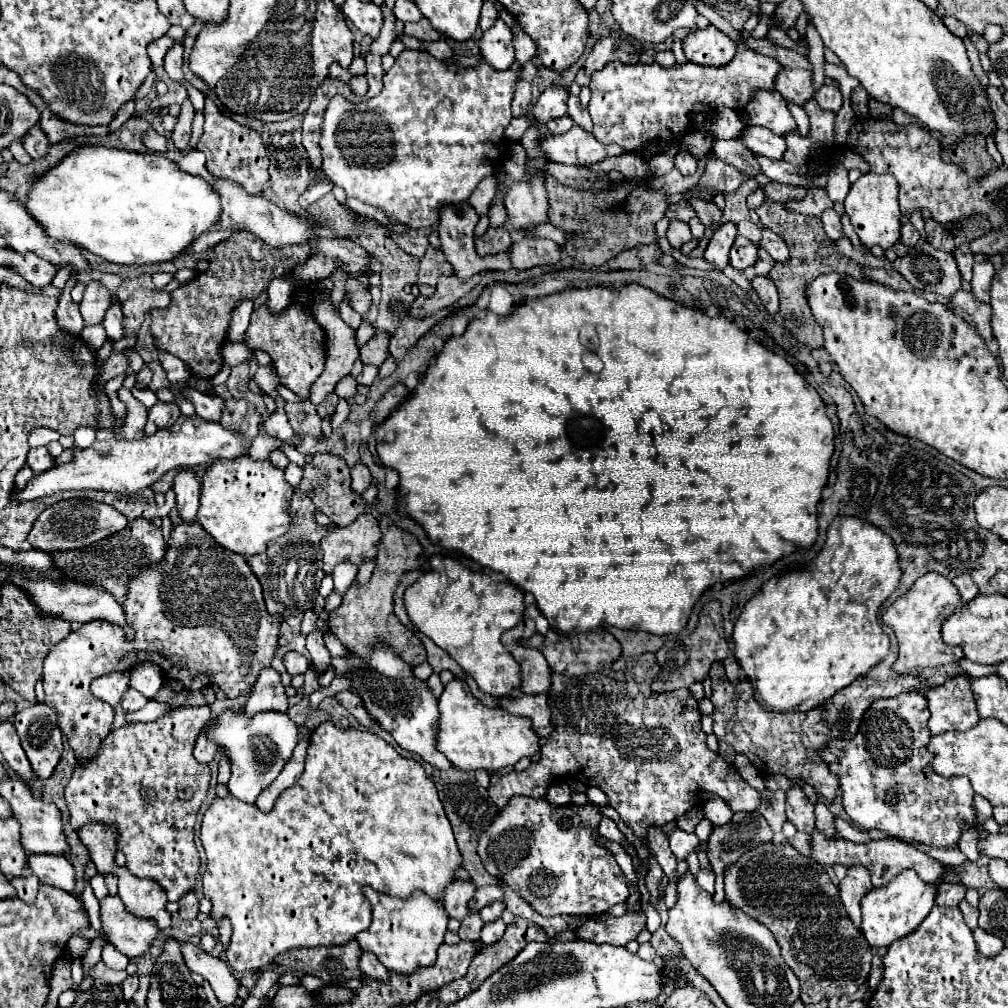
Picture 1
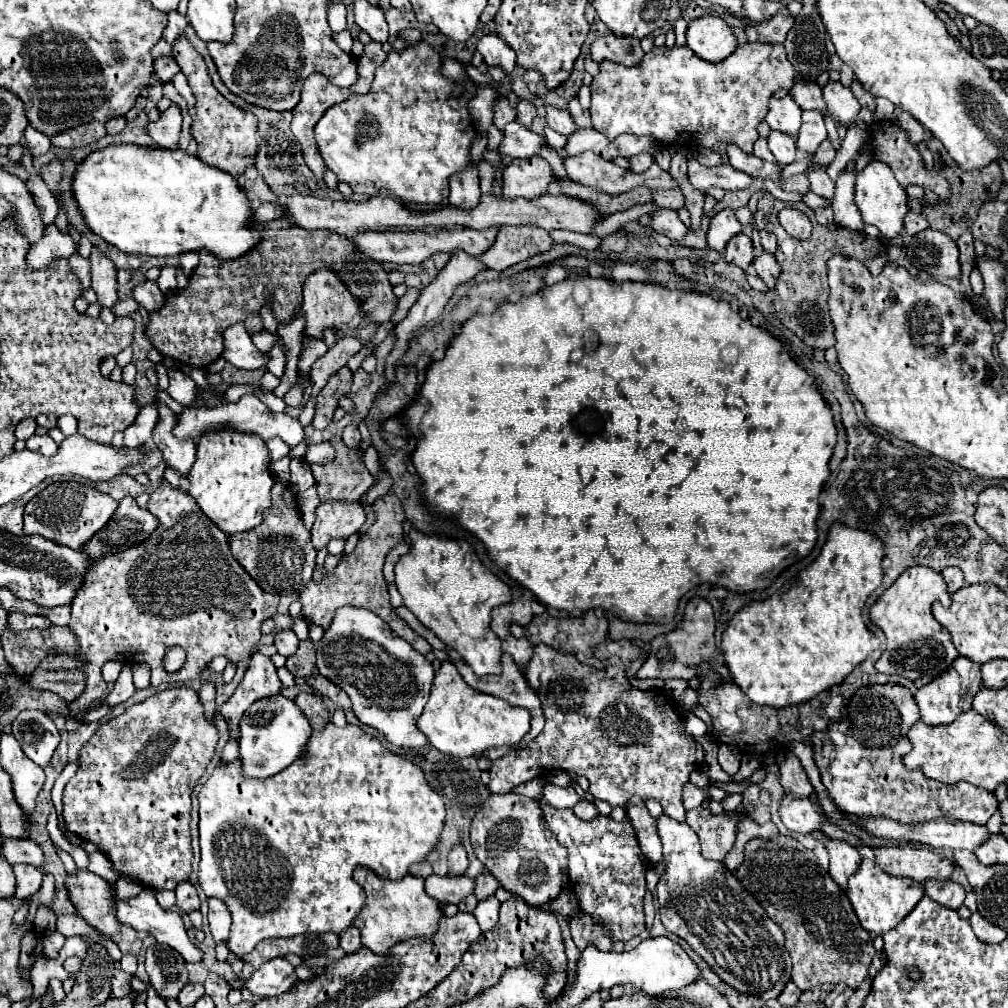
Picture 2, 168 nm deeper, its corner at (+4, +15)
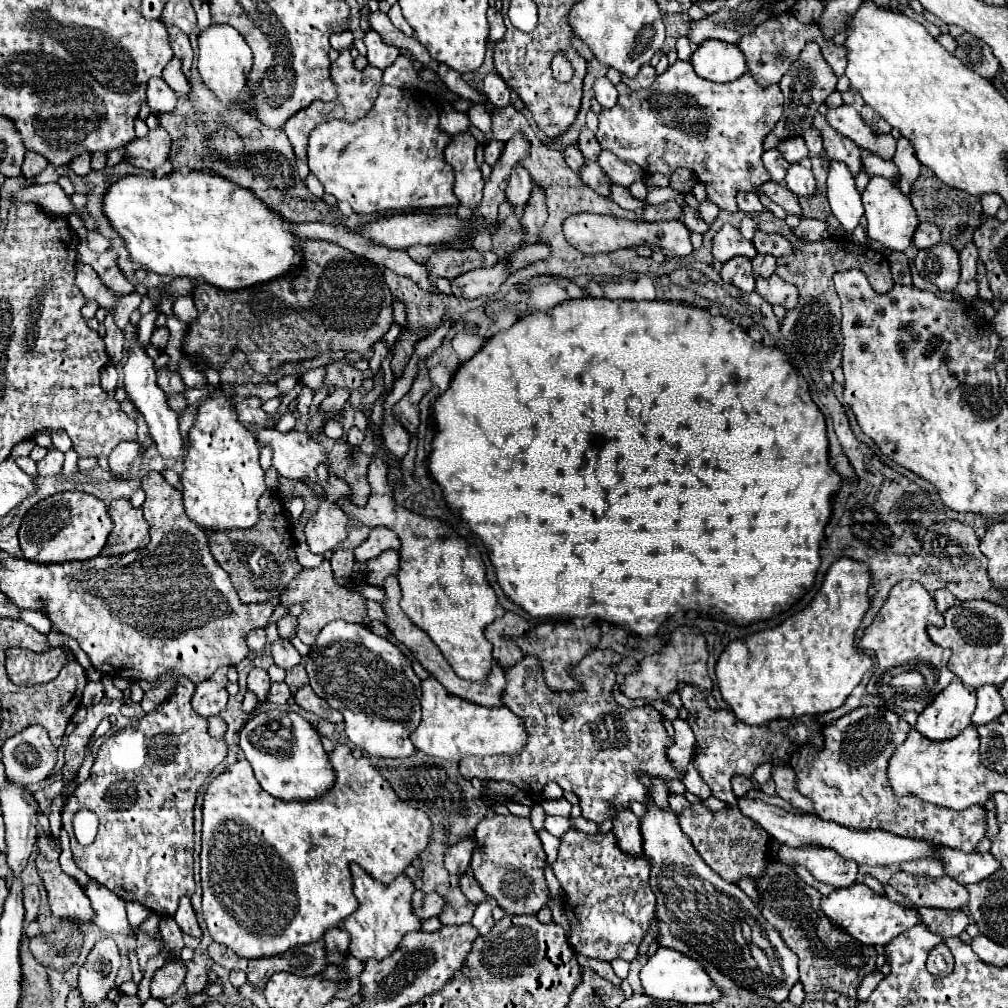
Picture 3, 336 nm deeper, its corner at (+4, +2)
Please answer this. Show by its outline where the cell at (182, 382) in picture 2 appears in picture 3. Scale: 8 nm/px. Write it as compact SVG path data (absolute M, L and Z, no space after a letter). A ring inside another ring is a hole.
M163 368L163 370L159 370L159 388L165 394L183 394L187 386L183 384L183 380L181 380L179 374Z

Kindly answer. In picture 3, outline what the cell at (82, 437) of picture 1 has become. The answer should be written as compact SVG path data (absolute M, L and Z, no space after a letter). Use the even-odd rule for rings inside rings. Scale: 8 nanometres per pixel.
M55 430L51 432L51 438L53 438L53 448L57 448L59 452L67 452L71 448L71 438L67 436L67 432Z

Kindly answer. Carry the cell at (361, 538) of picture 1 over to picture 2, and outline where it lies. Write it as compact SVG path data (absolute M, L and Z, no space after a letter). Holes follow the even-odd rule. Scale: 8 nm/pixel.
M325 501L315 509L315 523L311 527L311 543L321 549L329 539L347 539L365 523L365 511L359 501Z

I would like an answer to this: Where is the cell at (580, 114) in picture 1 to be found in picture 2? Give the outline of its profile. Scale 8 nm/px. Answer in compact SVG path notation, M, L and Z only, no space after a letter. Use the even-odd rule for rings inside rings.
M573 99L573 101L569 103L569 113L571 113L571 117L573 117L573 121L575 121L575 125L577 125L579 129L589 129L589 127L591 127L589 111L585 111L585 109L579 105L577 99Z

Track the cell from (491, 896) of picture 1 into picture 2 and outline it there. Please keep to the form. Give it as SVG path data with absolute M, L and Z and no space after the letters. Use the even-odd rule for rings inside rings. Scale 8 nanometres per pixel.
M429 875L425 879L427 895L439 903L459 903L473 893L475 881L469 877L437 877Z

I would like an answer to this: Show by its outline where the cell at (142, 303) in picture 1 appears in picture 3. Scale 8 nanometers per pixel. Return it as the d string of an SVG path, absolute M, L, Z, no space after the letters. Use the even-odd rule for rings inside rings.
M163 326L163 328L155 328L153 332L153 338L151 338L151 344L157 348L157 350L163 350L167 346L167 340L169 340L169 330Z

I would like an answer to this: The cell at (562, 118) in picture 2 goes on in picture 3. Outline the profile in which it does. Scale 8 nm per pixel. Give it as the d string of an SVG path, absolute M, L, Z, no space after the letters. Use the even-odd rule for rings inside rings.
M569 144L565 150L563 150L563 156L565 156L565 162L569 164L569 168L571 170L575 170L575 172L579 172L579 168L583 166L583 154L581 154L581 150L575 146L575 144Z

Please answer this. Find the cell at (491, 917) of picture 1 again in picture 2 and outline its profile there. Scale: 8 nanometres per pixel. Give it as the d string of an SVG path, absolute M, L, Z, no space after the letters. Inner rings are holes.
M481 873L481 875L475 877L475 897L477 897L479 901L485 899L485 897L489 897L489 895L493 895L497 887L499 887L497 879L491 877L489 873Z

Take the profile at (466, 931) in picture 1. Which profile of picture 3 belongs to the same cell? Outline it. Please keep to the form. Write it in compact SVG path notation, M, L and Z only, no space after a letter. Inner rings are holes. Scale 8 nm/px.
M459 888L449 890L445 894L445 898L447 898L447 906L443 908L443 914L439 914L439 920L443 924L465 924L465 922L471 922L473 912L475 912L475 904L471 904Z

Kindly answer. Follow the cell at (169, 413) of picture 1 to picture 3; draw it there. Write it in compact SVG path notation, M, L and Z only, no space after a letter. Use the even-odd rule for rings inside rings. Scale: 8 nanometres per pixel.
M123 442L123 444L119 444L119 446L111 452L111 456L109 456L111 470L113 470L115 474L127 476L131 464L133 464L135 458L139 458L141 454L143 454L143 446L141 446L139 442Z

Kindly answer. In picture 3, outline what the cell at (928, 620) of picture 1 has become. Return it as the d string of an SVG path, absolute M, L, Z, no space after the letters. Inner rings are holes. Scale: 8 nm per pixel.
M903 580L891 588L891 594L883 604L881 612L867 626L867 630L859 640L859 648L863 648L865 652L877 658L879 670L887 672L889 668L895 668L899 664L909 664L913 670L919 670L923 674L923 684L909 688L909 700L903 700L909 702L907 710L915 710L915 712L921 712L927 704L931 704L933 698L945 686L949 686L949 682L955 676L947 666L951 650L933 644L927 634L927 624L931 616L939 616L939 612L935 608L935 600L925 590L925 586L919 582Z

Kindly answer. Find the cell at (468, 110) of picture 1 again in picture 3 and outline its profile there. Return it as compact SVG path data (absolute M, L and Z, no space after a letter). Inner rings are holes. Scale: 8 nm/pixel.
M383 84L373 108L357 122L325 122L311 132L307 158L311 172L319 178L327 194L333 194L339 202L349 202L357 214L383 214L383 212L417 212L423 208L453 206L457 198L453 194L455 172L445 160L445 146L451 142L451 134L439 128L439 110L435 112L431 96Z

